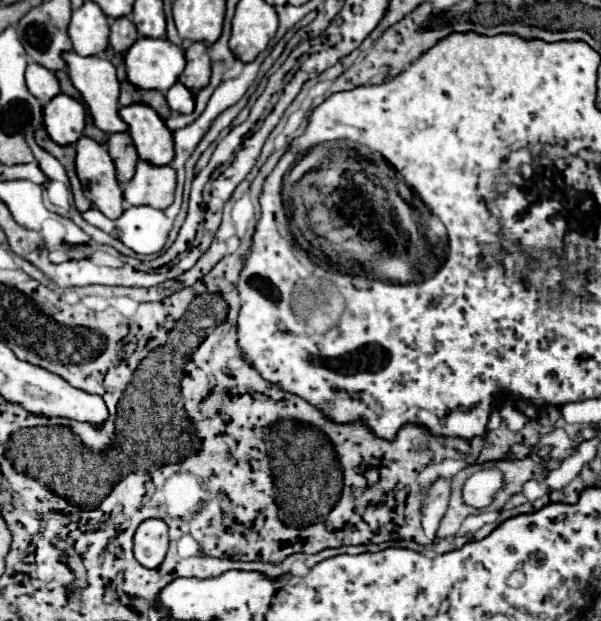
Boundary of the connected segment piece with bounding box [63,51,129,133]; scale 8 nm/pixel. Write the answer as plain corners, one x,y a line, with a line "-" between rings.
67,51
63,55
63,59
67,63
67,73
71,77
71,83
75,85
75,89
83,95
85,103
89,105
89,111
91,111
95,125
105,133
127,131
129,125
119,117
119,81
117,81
115,67
111,65
111,61
97,57
97,55
81,57
75,51

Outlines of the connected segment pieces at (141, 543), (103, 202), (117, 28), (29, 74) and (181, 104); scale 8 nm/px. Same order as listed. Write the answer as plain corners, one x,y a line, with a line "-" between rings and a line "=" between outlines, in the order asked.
161,519
143,521
135,531
135,545
133,545
135,559
147,569
155,569
165,559
167,543
169,539
165,521
=
89,139
77,141
77,175
81,179
85,197
109,219
117,219
123,213
123,193
115,175
113,159
107,149
=
121,17
111,23
109,43
115,51
125,53
135,41
137,41
137,29
133,27
133,21
129,17
=
29,63
27,71
25,71
25,79
27,79
27,87
29,91
45,105
49,103
55,95
59,95
59,81
55,77
53,71
41,67
39,63
=
179,81
165,93
165,97
167,97
171,111
175,111
175,113
191,113
195,107
193,93

